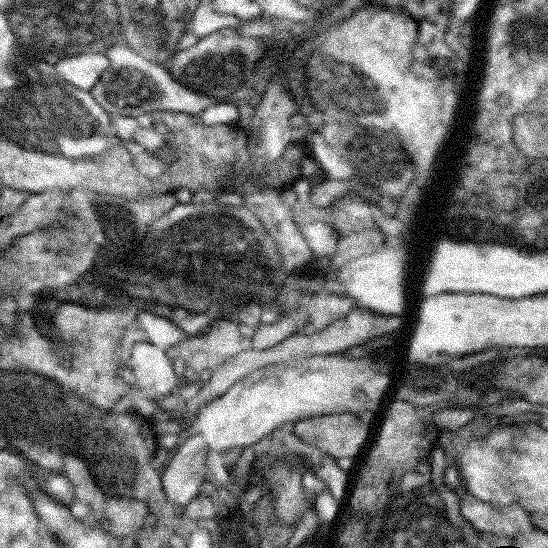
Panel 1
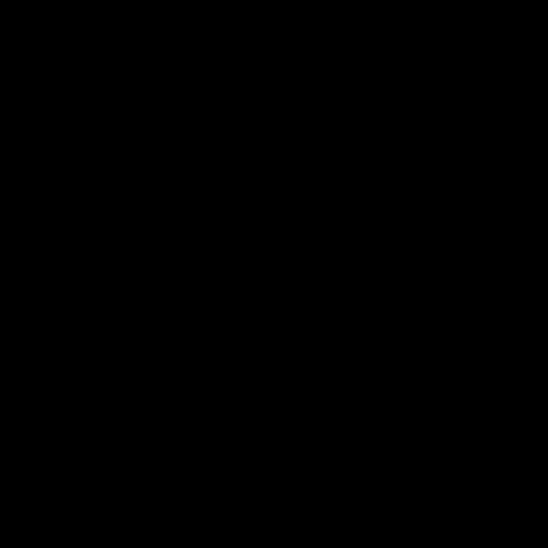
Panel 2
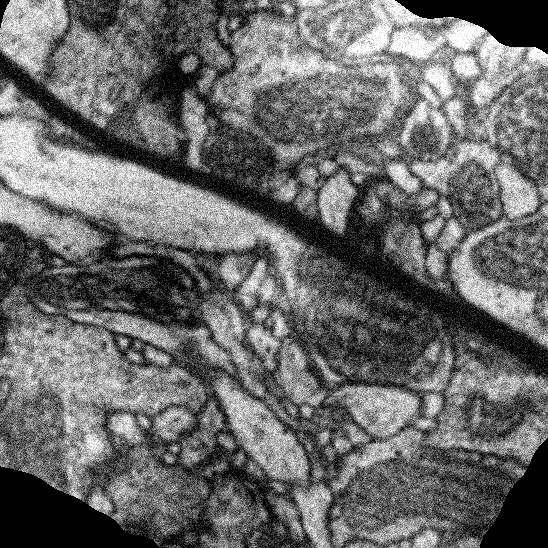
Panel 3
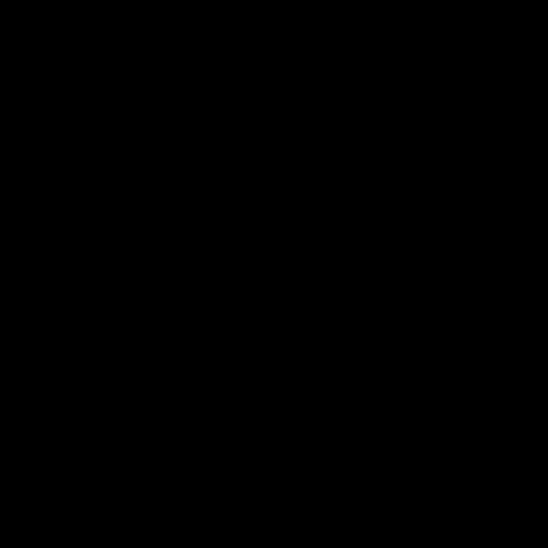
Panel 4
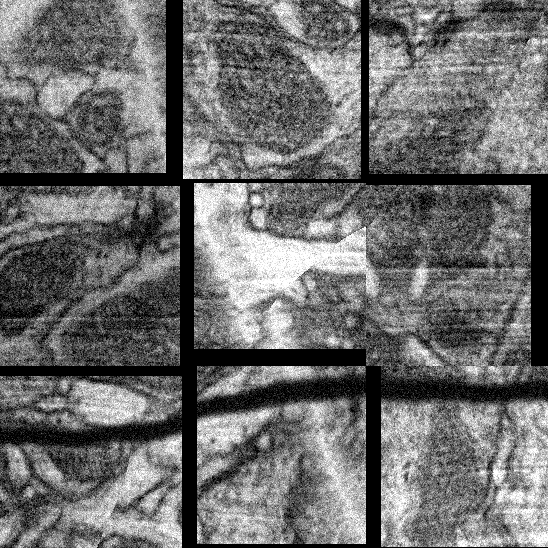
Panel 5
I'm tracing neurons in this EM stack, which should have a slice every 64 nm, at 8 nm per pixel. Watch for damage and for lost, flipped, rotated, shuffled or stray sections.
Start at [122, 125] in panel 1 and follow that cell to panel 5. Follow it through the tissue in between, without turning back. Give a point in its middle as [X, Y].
[117, 160]

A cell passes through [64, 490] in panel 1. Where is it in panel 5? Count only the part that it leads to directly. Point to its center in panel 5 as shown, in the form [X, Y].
[19, 471]

